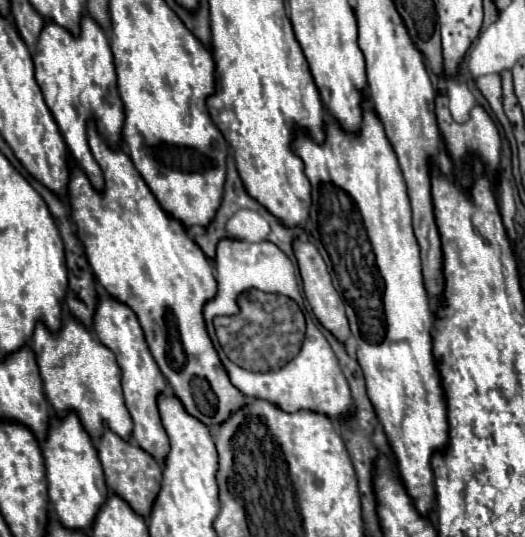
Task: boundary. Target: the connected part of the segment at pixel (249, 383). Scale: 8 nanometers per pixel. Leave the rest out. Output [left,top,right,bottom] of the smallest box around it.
[219,313,353,419]

